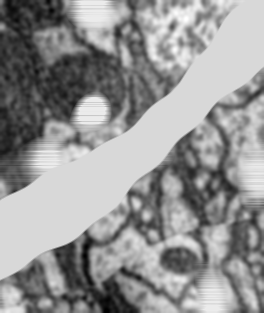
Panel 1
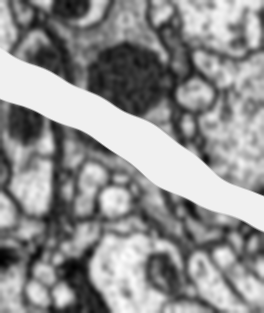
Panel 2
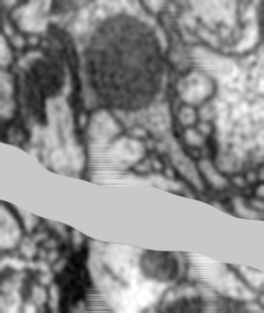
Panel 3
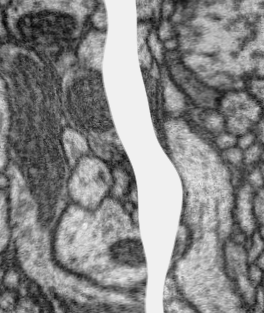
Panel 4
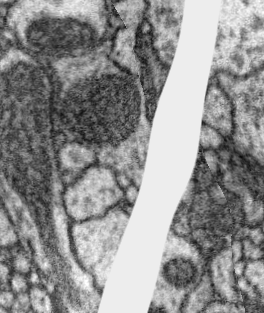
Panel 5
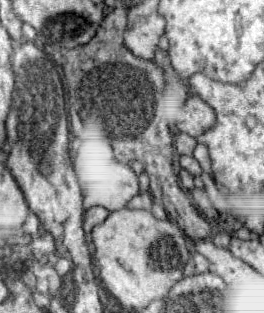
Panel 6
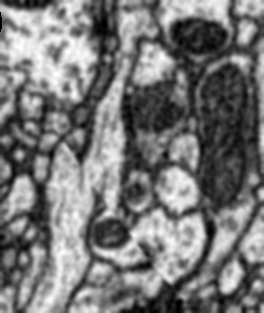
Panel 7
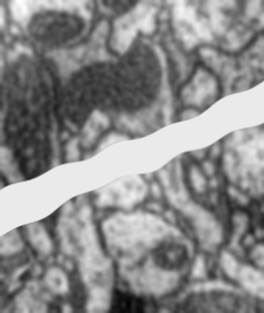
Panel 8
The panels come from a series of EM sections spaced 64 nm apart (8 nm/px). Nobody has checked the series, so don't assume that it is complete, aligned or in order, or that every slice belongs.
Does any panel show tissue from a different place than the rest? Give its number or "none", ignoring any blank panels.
none

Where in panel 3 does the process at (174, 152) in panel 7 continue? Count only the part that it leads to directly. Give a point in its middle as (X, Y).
(103, 127)

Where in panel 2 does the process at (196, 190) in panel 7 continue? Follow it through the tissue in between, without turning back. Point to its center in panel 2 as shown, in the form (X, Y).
(114, 201)

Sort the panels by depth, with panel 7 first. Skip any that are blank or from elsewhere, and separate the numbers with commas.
7, 4, 1, 5, 8, 6, 3, 2

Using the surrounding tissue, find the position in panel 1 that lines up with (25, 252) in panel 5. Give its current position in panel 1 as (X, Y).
(36, 272)

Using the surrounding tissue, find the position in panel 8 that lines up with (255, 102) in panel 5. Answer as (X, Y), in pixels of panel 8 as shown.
(247, 81)

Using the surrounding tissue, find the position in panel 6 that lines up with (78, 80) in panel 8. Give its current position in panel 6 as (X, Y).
(89, 80)

